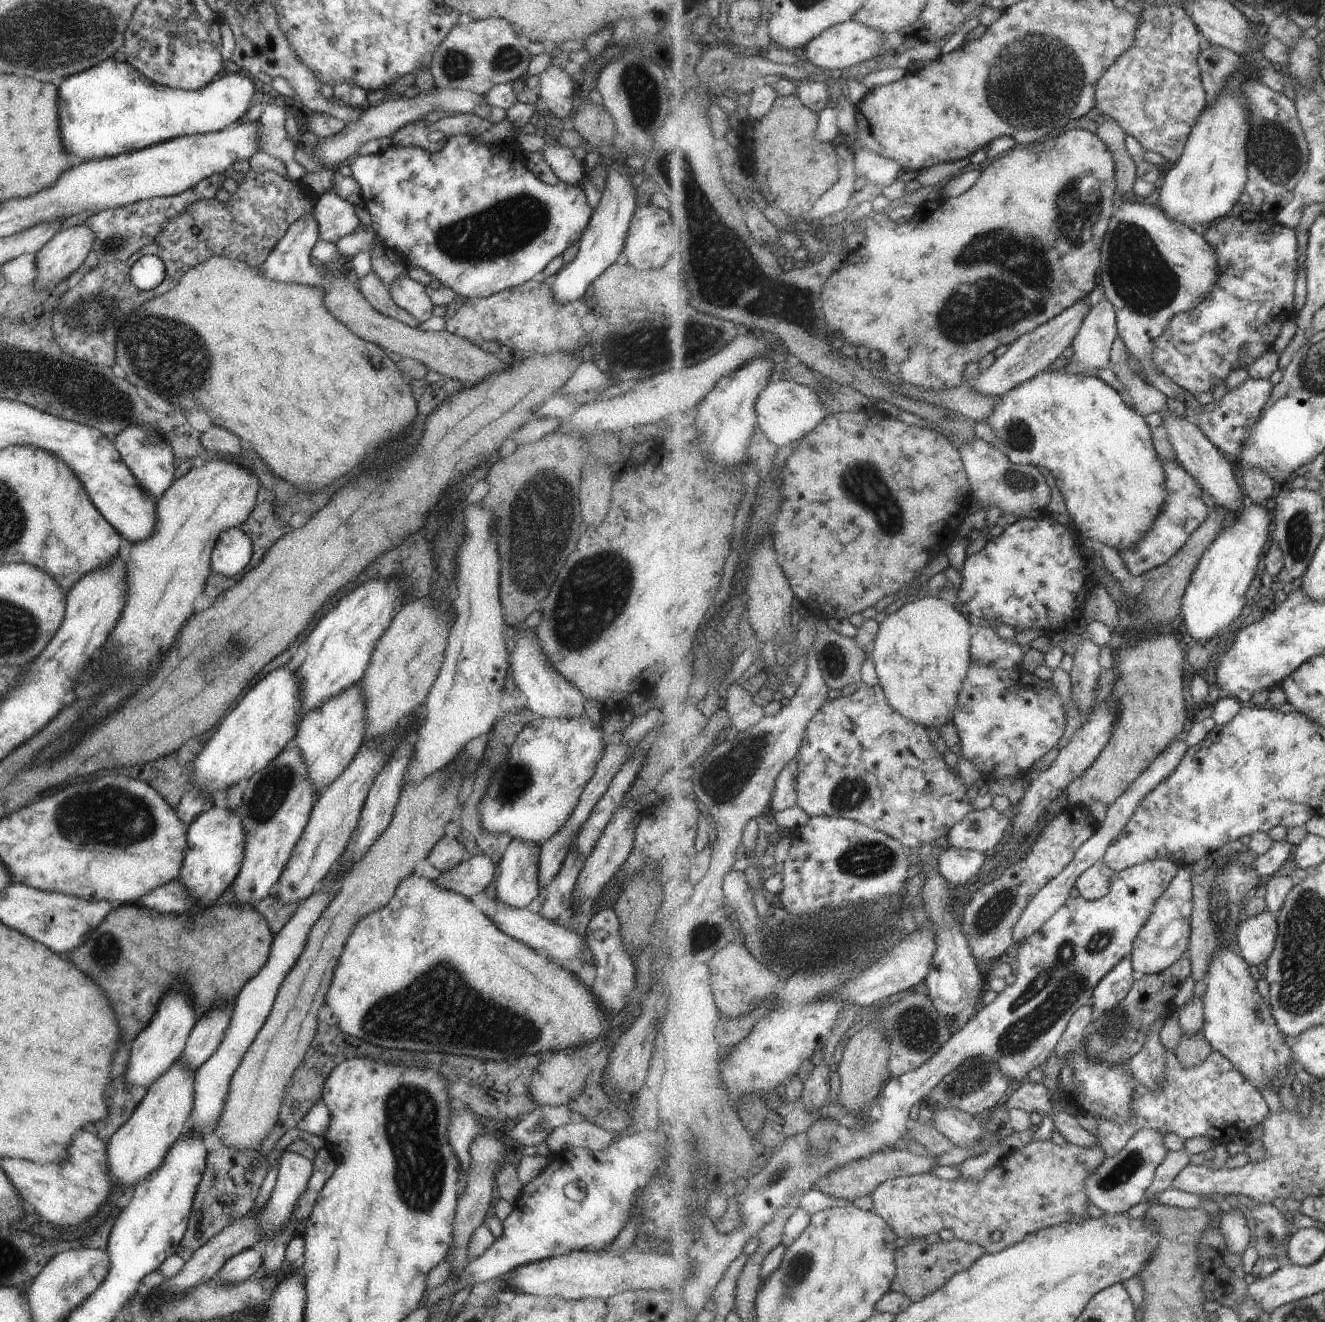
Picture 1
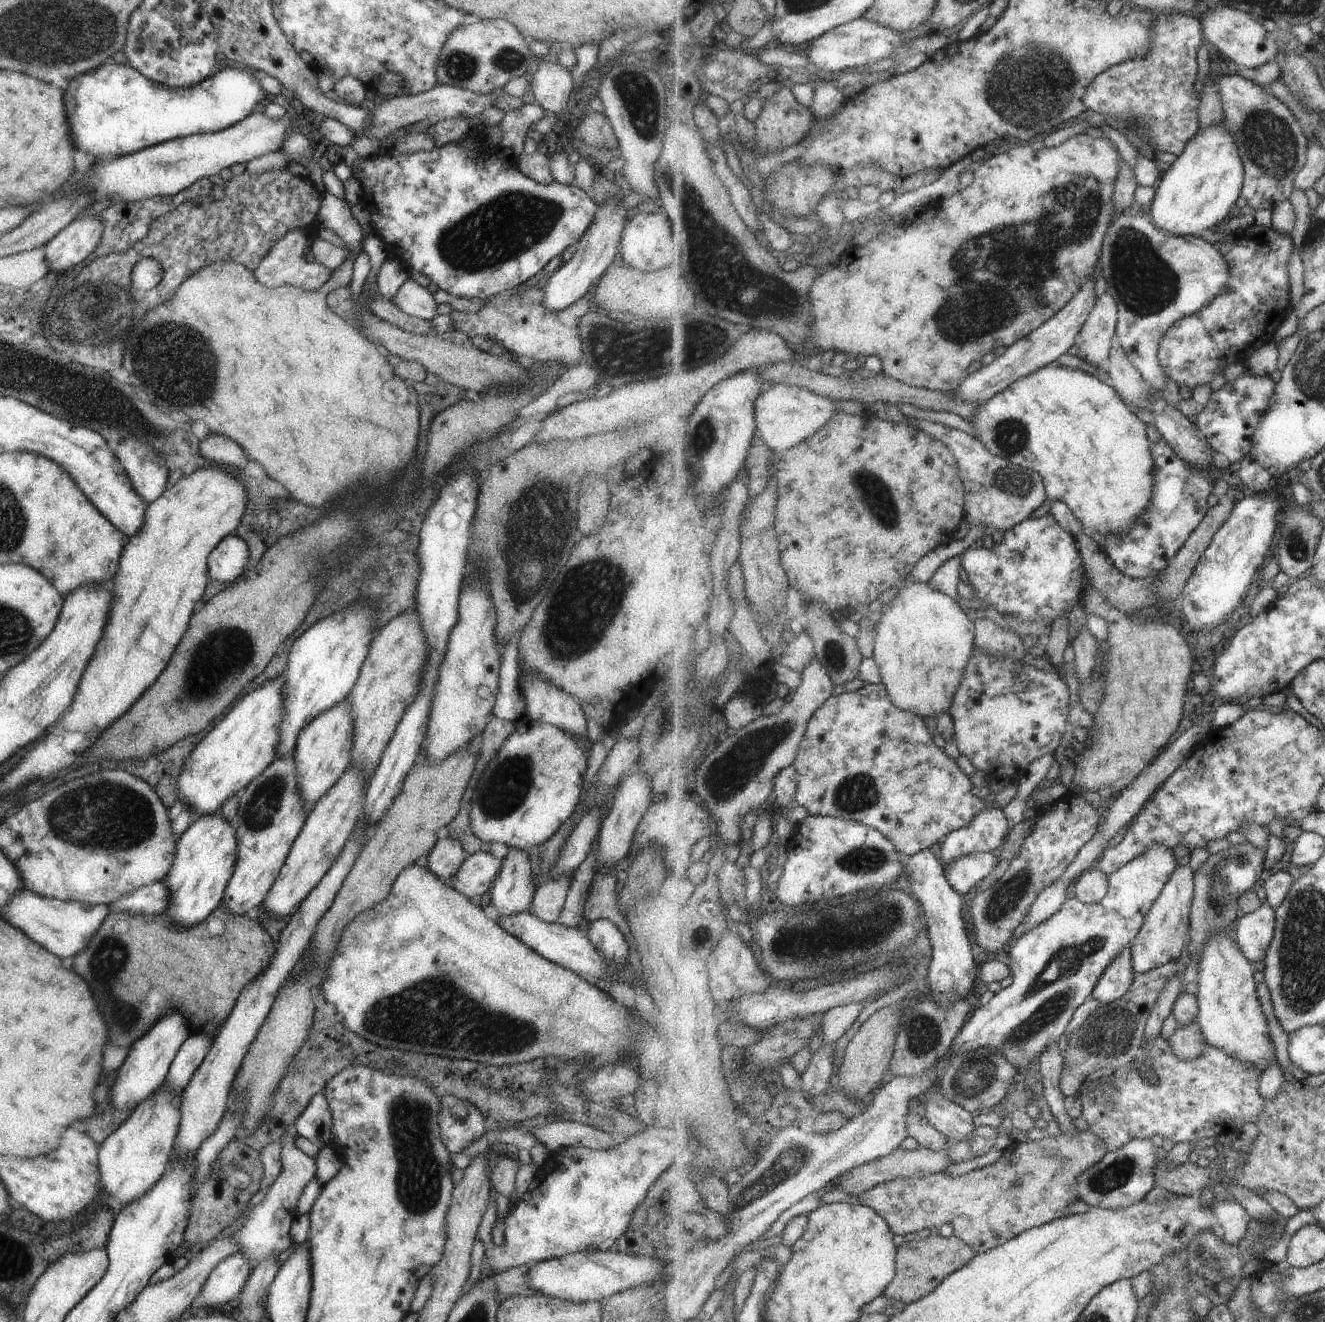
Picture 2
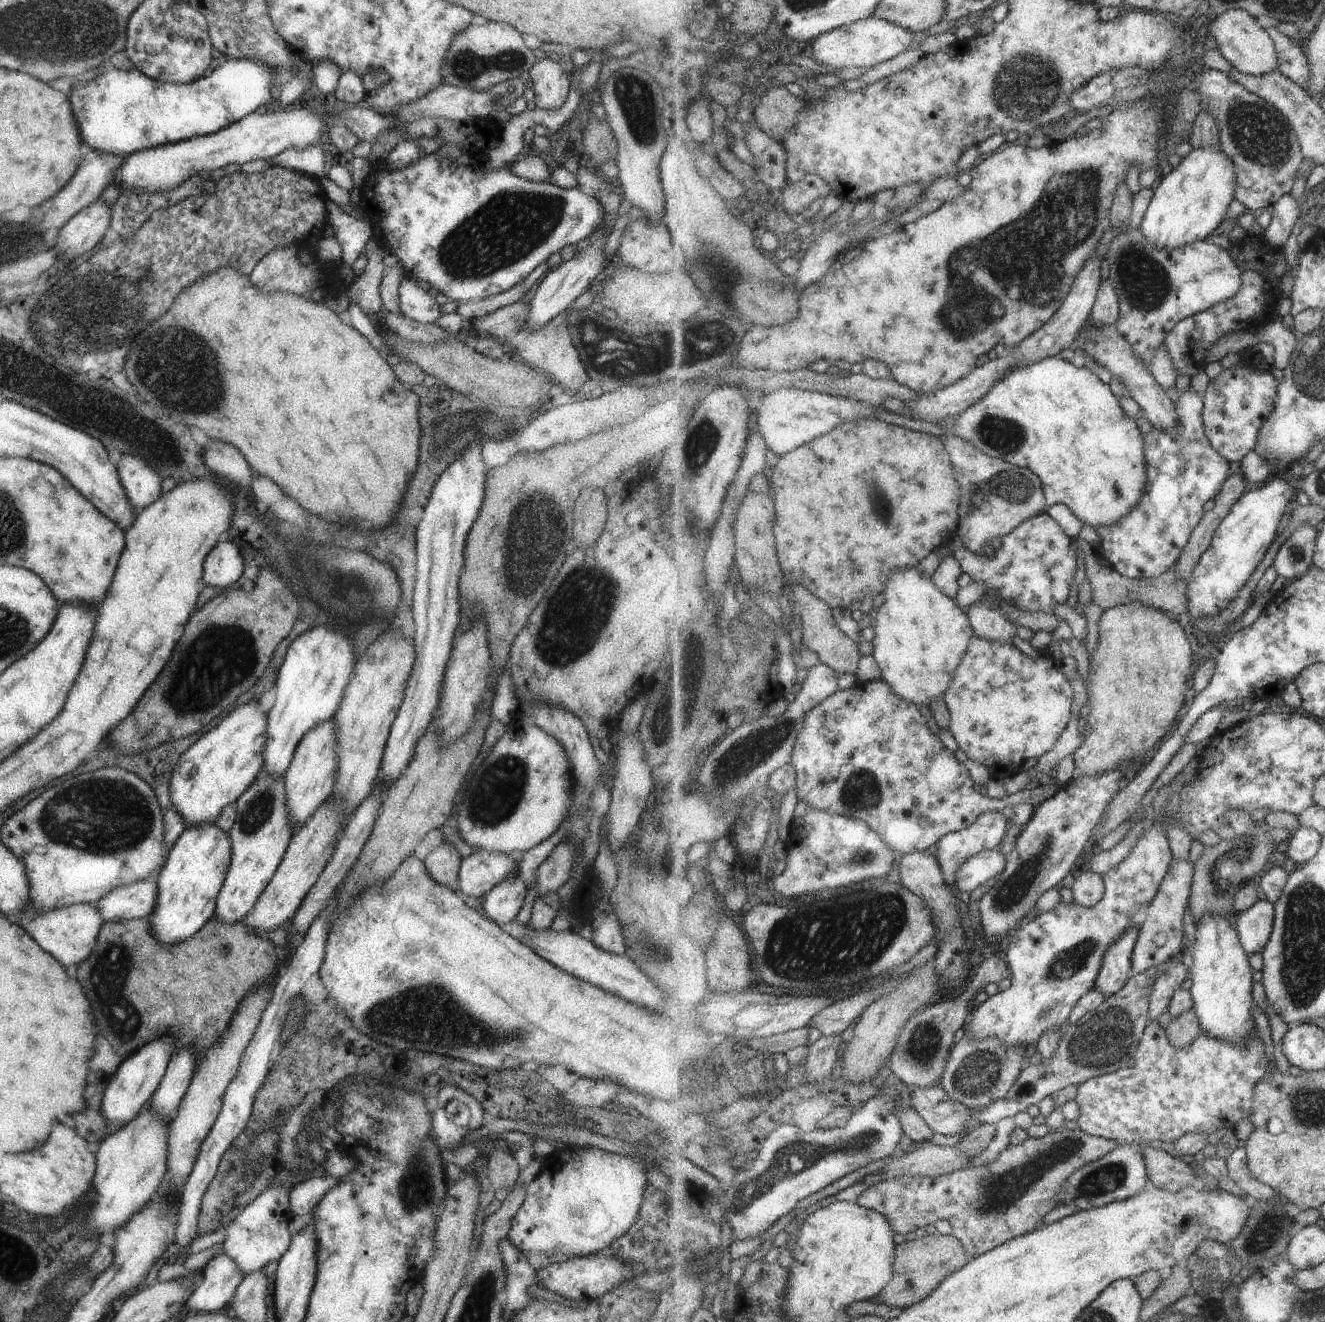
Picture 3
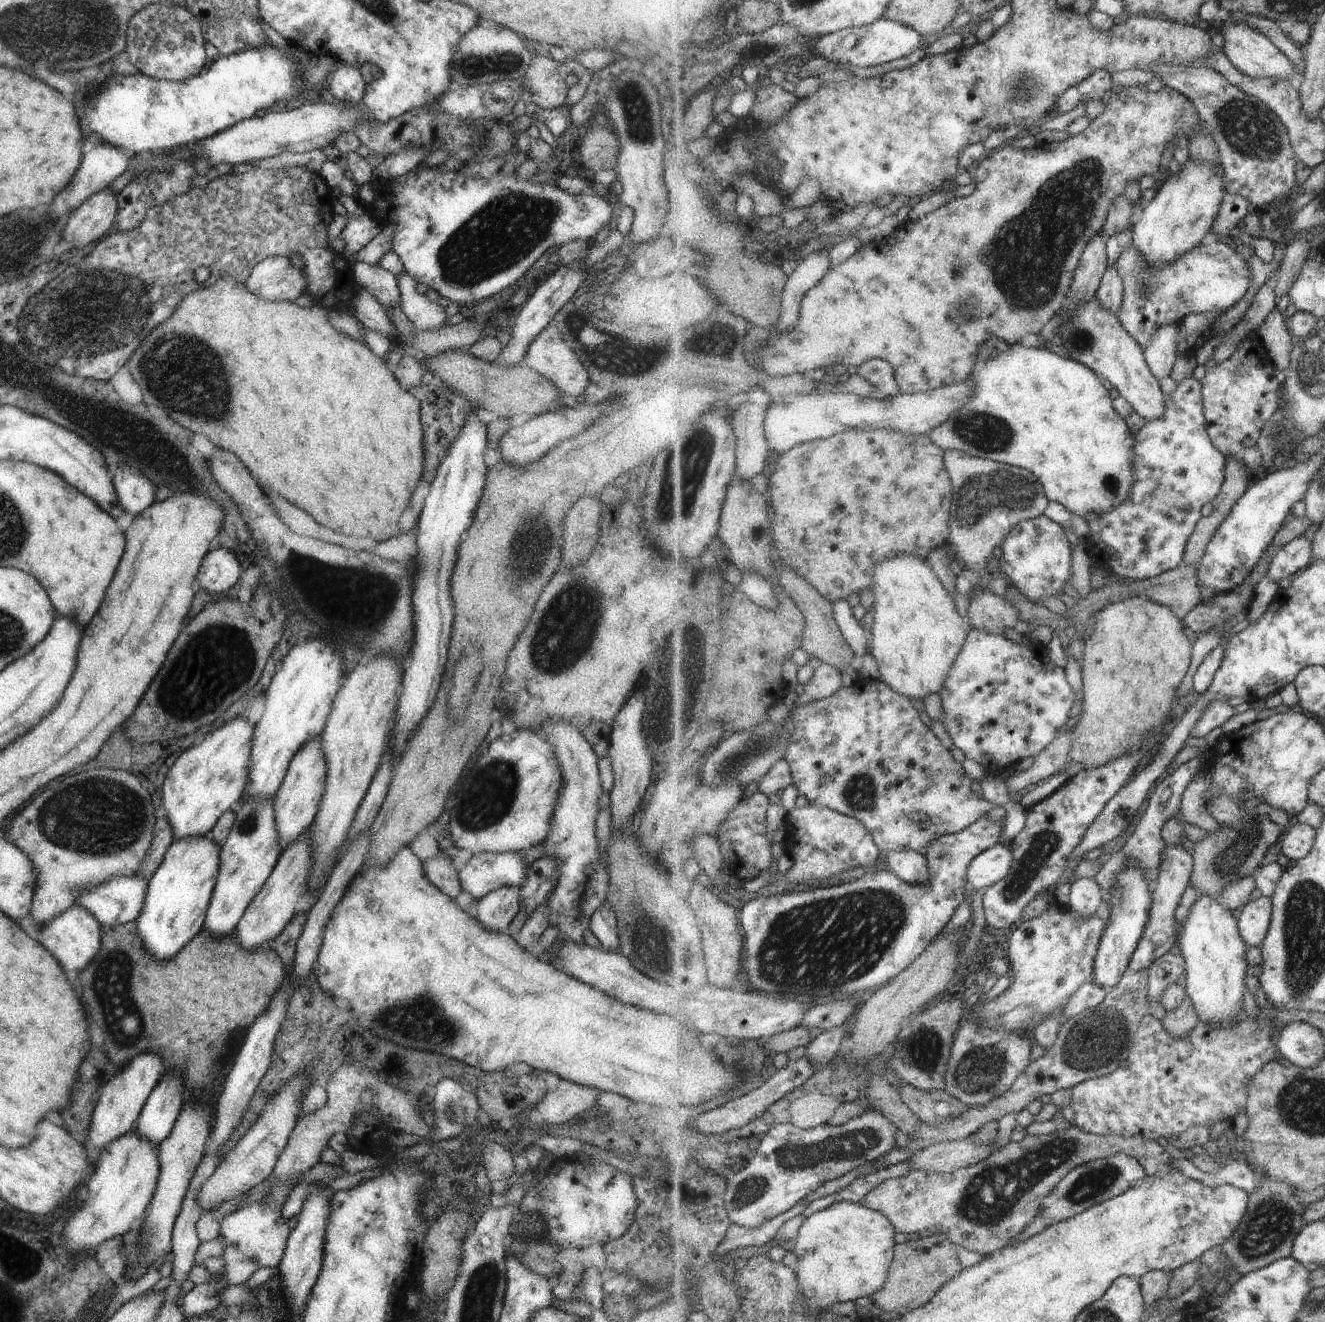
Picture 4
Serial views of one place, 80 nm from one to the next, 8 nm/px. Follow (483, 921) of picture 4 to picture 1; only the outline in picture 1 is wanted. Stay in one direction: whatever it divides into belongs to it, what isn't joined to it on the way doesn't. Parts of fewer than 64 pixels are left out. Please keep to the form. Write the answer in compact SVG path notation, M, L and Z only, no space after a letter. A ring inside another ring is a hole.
M511 839L506 845L504 853L498 860L498 870L493 879L495 880L495 900L501 901L512 907L526 907L538 895L538 856L540 844L531 841Z

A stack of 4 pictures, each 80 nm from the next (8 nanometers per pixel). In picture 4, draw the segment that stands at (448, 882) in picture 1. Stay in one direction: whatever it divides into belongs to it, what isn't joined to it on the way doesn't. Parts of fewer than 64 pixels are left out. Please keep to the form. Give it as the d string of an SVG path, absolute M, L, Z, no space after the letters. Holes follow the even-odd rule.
M480 852L458 871L460 887L475 899L502 886L520 887L524 882L527 866L520 854Z

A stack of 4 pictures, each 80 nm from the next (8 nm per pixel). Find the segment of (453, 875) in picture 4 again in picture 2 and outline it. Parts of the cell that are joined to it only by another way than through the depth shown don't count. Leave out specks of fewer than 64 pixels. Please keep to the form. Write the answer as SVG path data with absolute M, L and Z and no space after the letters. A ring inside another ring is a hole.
M445 836L436 840L428 852L426 860L429 870L444 882L451 875L454 875L466 856L466 852L457 840Z

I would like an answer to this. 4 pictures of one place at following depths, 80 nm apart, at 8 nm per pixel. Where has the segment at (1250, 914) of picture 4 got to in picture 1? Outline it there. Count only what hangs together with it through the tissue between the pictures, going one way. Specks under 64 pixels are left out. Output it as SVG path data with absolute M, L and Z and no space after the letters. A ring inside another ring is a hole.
M1269 911L1243 919L1236 948L1251 966L1266 964L1270 959L1276 947L1278 928L1278 919Z

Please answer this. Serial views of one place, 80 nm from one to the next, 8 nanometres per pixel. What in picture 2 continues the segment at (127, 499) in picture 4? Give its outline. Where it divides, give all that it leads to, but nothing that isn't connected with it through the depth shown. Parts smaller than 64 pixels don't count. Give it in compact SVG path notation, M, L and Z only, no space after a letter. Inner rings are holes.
M127 438L127 442L117 446L115 455L132 489L142 498L143 503L149 504L165 490L168 468L161 464L164 460L150 446L141 444L135 438Z

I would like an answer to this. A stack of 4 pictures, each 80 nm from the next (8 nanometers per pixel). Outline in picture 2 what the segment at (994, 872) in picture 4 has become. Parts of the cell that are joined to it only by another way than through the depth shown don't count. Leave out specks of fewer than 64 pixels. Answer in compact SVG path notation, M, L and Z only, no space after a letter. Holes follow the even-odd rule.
M998 852L993 853L973 853L958 858L957 861L949 863L947 866L943 864L944 871L947 880L951 883L951 886L955 888L959 894L967 894L973 886L977 886L983 878L987 878L995 868L997 868L997 862L1000 861Z

